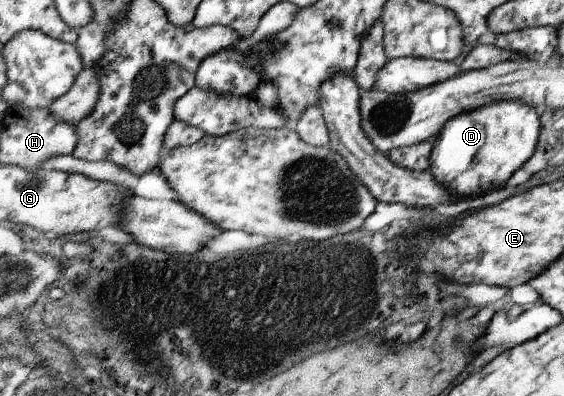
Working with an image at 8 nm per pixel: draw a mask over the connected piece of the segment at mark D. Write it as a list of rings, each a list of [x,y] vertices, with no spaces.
[[[501,101],[449,119],[435,139],[428,171],[459,200],[499,190],[539,146],[540,116],[522,101]]]

